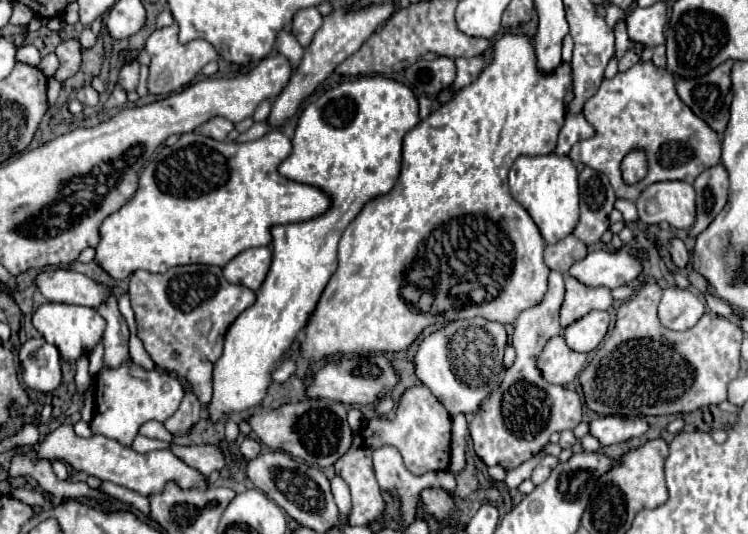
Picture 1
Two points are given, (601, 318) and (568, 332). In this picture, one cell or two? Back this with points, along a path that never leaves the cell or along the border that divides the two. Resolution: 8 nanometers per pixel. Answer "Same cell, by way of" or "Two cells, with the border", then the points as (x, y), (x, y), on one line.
Same cell, by way of (589, 334)

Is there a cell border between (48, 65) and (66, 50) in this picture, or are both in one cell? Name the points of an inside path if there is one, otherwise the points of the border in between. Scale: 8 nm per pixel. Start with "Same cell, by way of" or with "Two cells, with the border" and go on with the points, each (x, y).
Two cells, with the border (53, 51), (57, 54), (57, 57), (60, 61), (59, 68), (57, 69), (57, 72), (55, 73), (54, 77)

